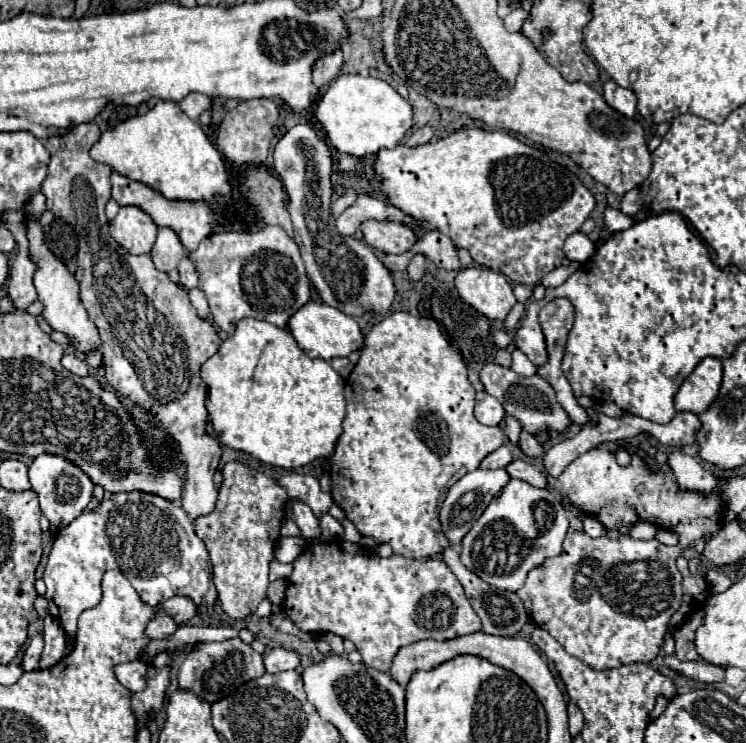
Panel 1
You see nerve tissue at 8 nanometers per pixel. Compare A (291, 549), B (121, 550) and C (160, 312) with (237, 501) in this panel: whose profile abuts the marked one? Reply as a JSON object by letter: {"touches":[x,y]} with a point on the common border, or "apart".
{"A":{"touches":[275,546]},"B":{"touches":[208,558]},"C":{"touches":[211,511]}}

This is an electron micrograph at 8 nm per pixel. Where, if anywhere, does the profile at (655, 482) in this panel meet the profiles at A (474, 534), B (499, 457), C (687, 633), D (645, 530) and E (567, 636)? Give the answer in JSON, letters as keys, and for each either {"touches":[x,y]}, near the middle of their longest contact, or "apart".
{"A":{"touches":[559,495]},"B":"apart","C":"apart","D":{"touches":[647,521]},"E":{"touches":[612,537]}}

